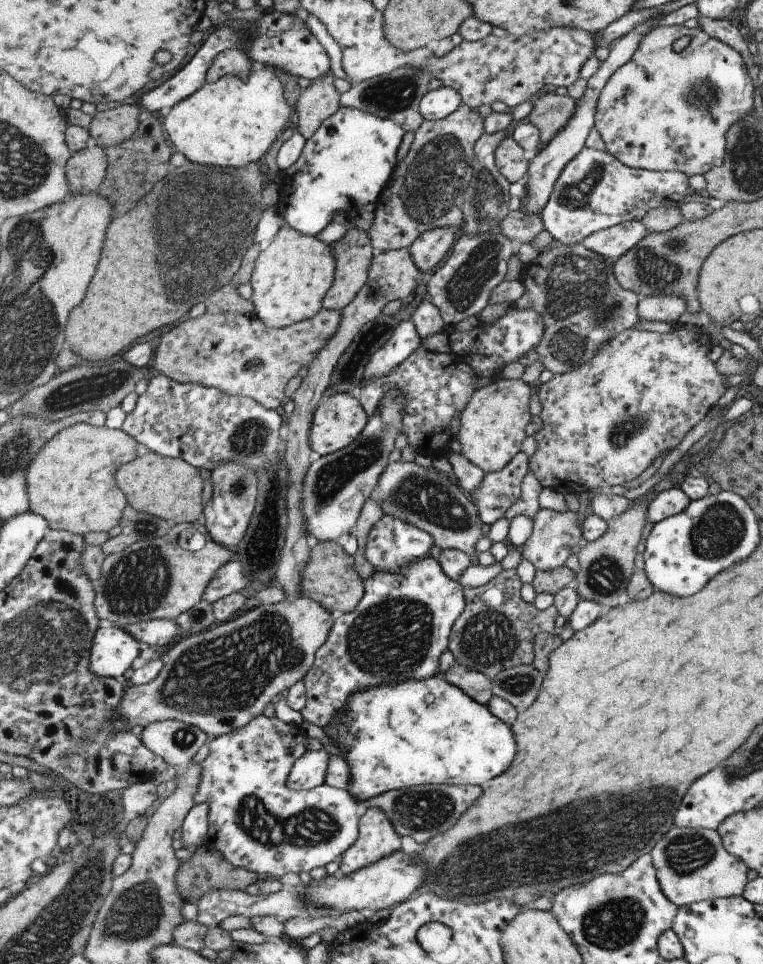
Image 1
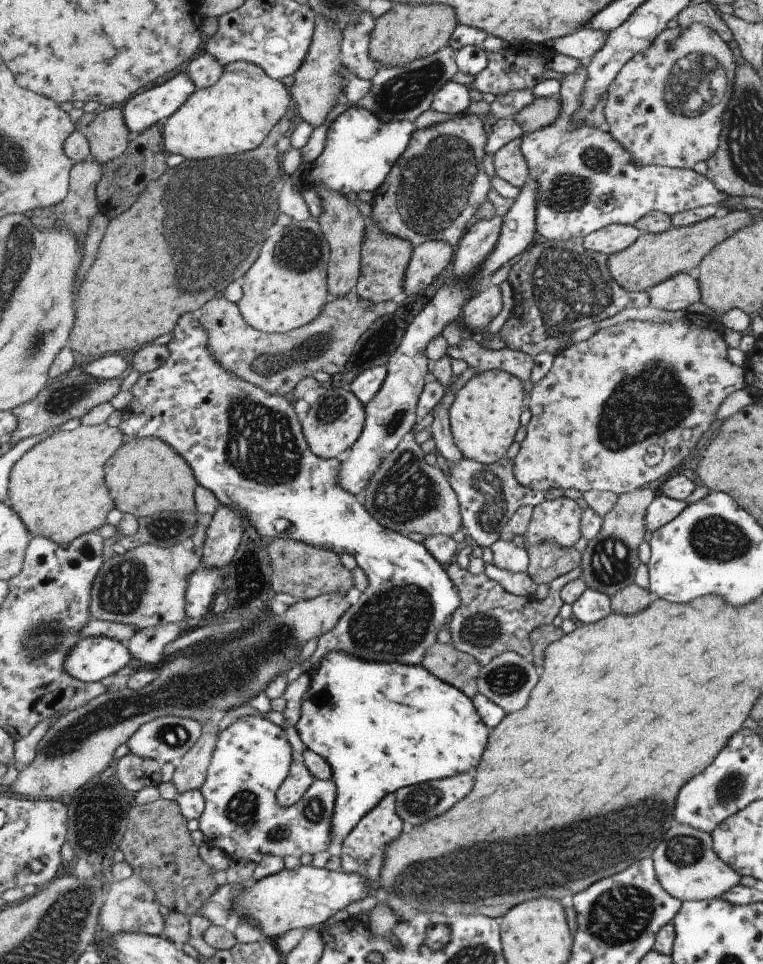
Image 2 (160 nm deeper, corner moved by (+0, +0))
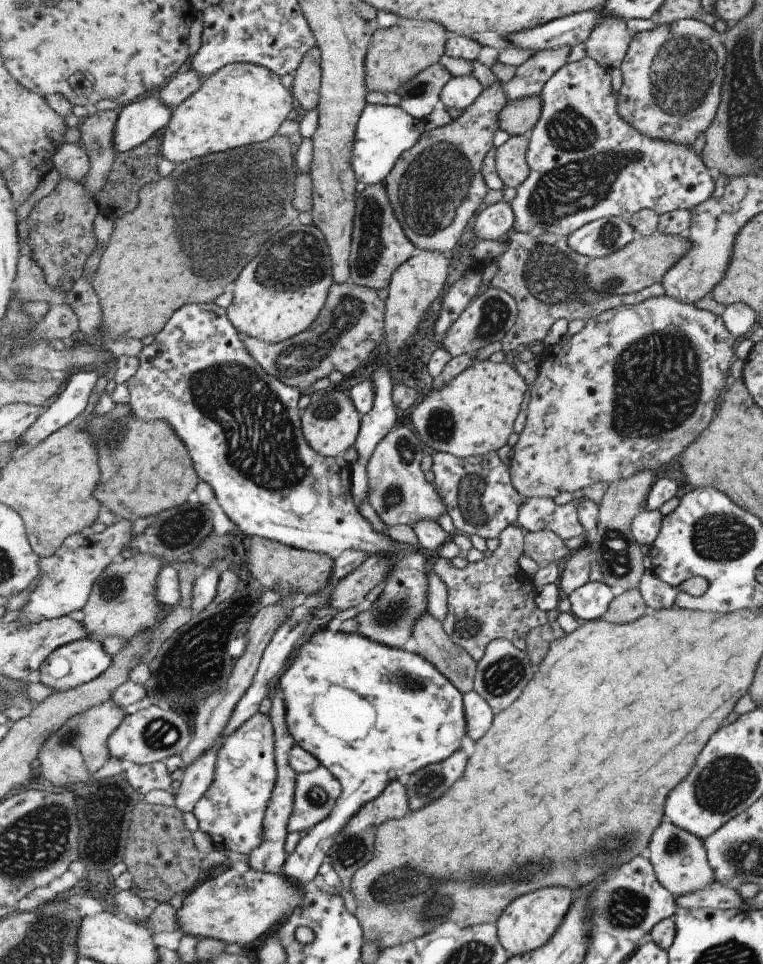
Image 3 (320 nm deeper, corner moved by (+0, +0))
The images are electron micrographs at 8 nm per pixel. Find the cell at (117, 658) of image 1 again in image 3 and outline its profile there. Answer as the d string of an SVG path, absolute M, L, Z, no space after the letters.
M92 639L77 640L55 650L49 656L47 662L41 666L41 670L36 675L36 678L53 690L67 691L95 681L113 665L114 656L105 650L105 646L100 641Z

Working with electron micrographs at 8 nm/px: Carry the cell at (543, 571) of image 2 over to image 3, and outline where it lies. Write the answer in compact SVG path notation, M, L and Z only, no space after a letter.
M551 530L526 531L525 555L537 562L539 570L553 564L553 562L561 566L564 565L572 552L567 548L565 540Z

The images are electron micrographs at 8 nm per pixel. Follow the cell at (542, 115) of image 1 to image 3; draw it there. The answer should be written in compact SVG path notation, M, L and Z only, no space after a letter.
M540 95L515 102L507 102L501 110L500 128L511 137L528 135L538 126L543 114L543 98Z

